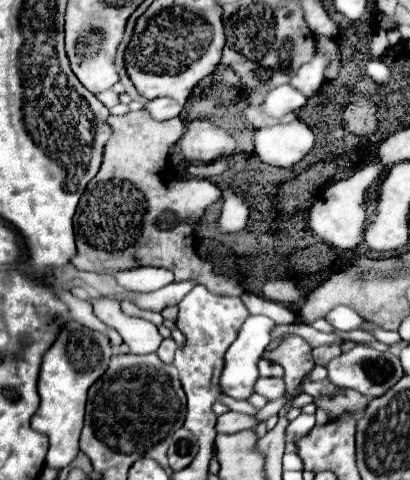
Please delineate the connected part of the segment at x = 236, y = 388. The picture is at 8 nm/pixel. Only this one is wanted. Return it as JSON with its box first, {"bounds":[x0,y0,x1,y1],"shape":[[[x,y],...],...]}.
{"bounds":[220,316,276,400],"shape":[[[248,316],[248,320],[242,324],[242,328],[238,332],[236,342],[228,348],[228,352],[226,352],[226,366],[224,366],[220,384],[222,384],[222,390],[228,396],[232,396],[234,400],[248,400],[254,393],[254,385],[259,378],[258,360],[262,358],[264,350],[268,348],[270,340],[272,340],[270,334],[272,334],[274,326],[276,326],[276,322],[266,318],[266,316]]]}

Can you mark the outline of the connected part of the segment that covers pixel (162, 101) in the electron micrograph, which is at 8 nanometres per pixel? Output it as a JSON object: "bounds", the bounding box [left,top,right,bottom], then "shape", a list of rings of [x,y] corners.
{"bounds":[146,98,182,120],"shape":[[[158,98],[150,100],[146,104],[146,110],[156,118],[156,120],[168,120],[172,116],[178,116],[182,112],[182,104],[172,102],[172,98]]]}

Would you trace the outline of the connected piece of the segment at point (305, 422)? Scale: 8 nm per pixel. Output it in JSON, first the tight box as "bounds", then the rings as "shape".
{"bounds":[286,414,316,442],"shape":[[[300,414],[296,420],[290,422],[288,426],[288,434],[286,434],[286,442],[294,442],[294,436],[304,436],[308,434],[316,424],[314,414]]]}

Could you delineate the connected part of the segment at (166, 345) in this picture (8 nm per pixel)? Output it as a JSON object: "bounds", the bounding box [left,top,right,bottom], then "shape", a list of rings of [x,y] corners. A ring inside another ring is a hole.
{"bounds":[156,338,176,364],"shape":[[[166,338],[166,340],[162,340],[162,344],[160,344],[160,348],[158,348],[156,354],[160,356],[162,362],[170,364],[174,360],[174,352],[176,352],[176,342],[172,338]]]}

